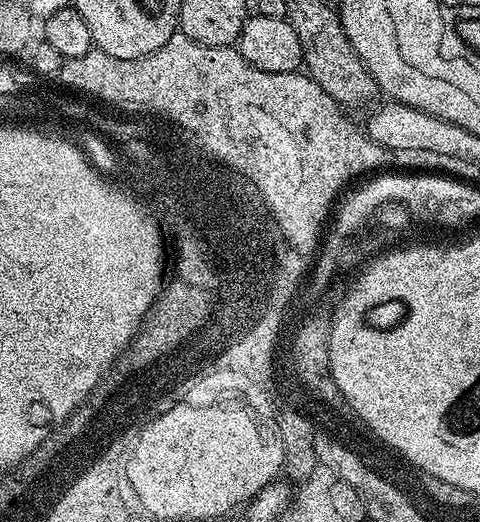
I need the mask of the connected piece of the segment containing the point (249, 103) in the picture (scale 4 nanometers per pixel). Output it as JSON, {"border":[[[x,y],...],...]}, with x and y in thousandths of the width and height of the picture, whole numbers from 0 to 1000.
{"border":[[[373,57],[331,96],[288,115],[250,115],[208,100],[196,88],[181,103],[133,113],[123,153],[144,169],[163,169],[165,178],[213,201],[254,207],[260,213],[254,216],[321,215],[327,222],[350,222],[360,238],[373,230],[379,238],[392,238],[452,299],[529,339],[594,444],[608,454],[610,466],[625,471],[652,467],[677,397],[694,398],[696,383],[713,366],[746,341],[794,326],[790,322],[815,305],[810,285],[775,268],[754,247],[750,253],[717,222],[721,216],[710,201],[692,192],[633,136],[540,134],[508,115],[492,90],[423,88]]]}

